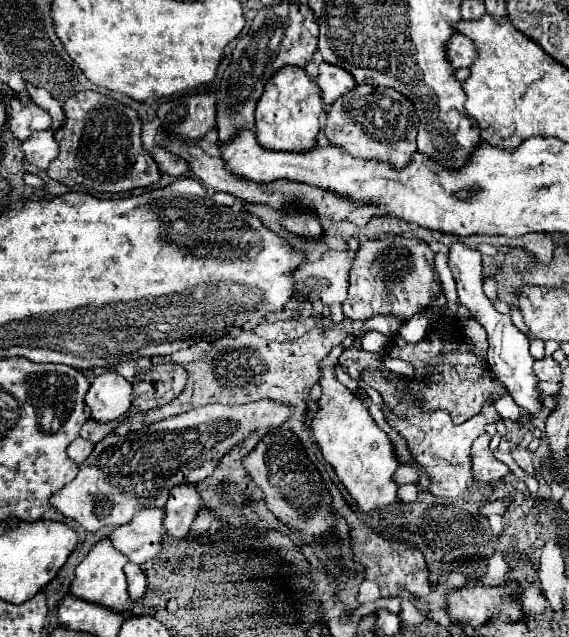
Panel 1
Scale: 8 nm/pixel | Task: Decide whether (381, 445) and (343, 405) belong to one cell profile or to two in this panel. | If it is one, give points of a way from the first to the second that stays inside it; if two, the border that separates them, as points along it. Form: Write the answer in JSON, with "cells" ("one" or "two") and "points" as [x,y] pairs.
{"cells":"one","points":[[367,425]]}

